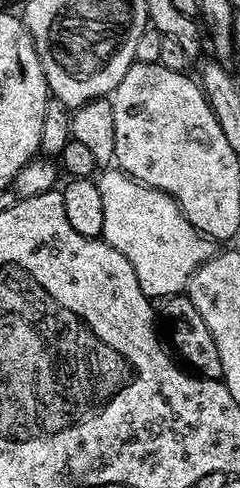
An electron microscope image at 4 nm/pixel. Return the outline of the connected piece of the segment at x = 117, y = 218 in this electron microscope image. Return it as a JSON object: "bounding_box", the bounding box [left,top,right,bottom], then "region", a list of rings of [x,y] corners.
{"bounding_box":[99,166,214,298],"region":[[[116,166],[101,171],[99,176],[105,218],[102,239],[134,266],[138,286],[149,298],[167,298],[183,293],[189,278],[214,254],[213,241],[196,231],[172,196],[146,187]]]}

